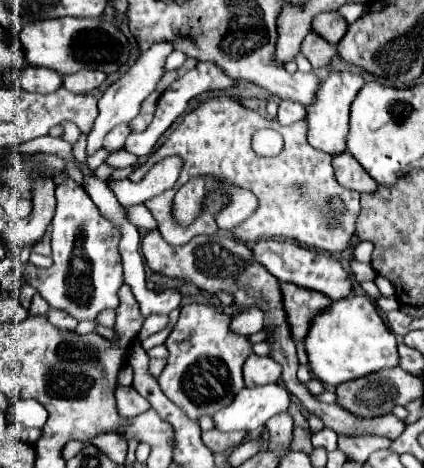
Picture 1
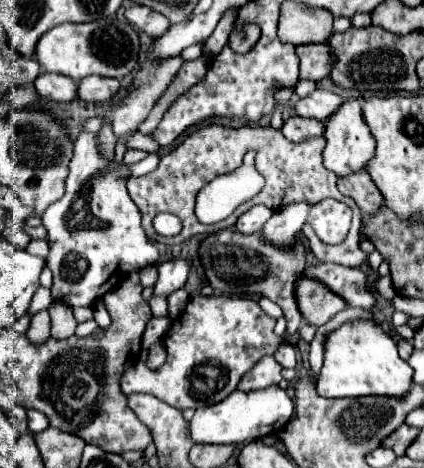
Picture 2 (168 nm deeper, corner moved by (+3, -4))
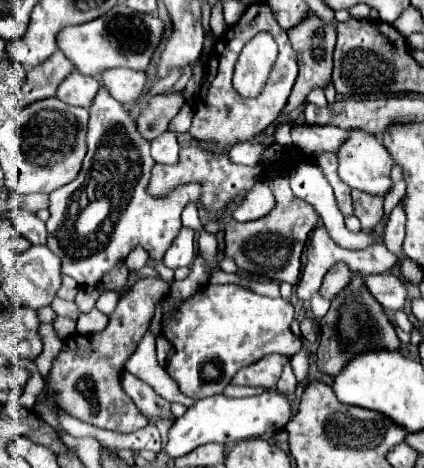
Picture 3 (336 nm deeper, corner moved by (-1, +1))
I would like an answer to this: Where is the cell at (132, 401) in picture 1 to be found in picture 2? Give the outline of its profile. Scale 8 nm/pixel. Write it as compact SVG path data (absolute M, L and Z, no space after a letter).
M192 296L184 312L164 334L168 360L158 370L136 362L124 372L120 386L124 394L146 392L180 410L198 410L218 404L236 390L240 378L262 356L278 348L282 336L272 332L274 324L276 320L268 318L256 300L238 296Z

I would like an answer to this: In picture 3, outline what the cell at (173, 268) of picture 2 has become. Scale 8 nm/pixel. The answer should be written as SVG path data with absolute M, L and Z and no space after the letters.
M182 227L180 233L174 237L172 245L168 247L166 255L164 255L164 263L170 269L182 267L182 265L190 265L194 259L194 231L188 227Z

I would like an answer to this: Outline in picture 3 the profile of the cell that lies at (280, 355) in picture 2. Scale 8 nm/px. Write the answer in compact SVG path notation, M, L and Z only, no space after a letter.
M302 348L291 357L290 363L298 383L304 384L310 371L309 350Z

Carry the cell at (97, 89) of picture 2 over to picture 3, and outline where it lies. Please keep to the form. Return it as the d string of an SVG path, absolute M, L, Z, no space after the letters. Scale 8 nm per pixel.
M116 67L108 69L102 73L102 85L112 91L112 97L120 103L136 103L146 85L146 73L144 71L134 71L126 67Z

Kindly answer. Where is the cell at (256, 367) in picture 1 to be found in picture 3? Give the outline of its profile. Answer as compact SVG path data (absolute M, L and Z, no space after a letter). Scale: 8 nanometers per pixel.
M268 355L268 359L260 359L260 363L252 363L252 365L240 369L230 383L232 385L274 389L286 361L288 359L284 355Z

